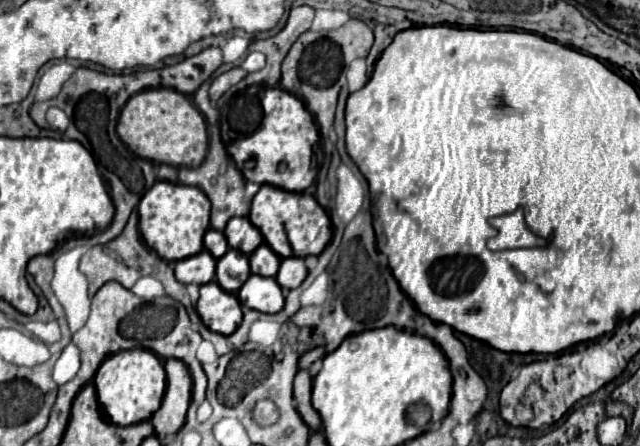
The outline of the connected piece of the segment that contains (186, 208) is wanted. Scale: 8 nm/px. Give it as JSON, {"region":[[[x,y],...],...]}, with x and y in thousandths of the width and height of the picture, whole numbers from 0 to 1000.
{"region":[[[245,406],[217,455],[220,531],[258,585],[283,585],[317,563],[317,527],[327,513],[327,446],[311,419]]]}

